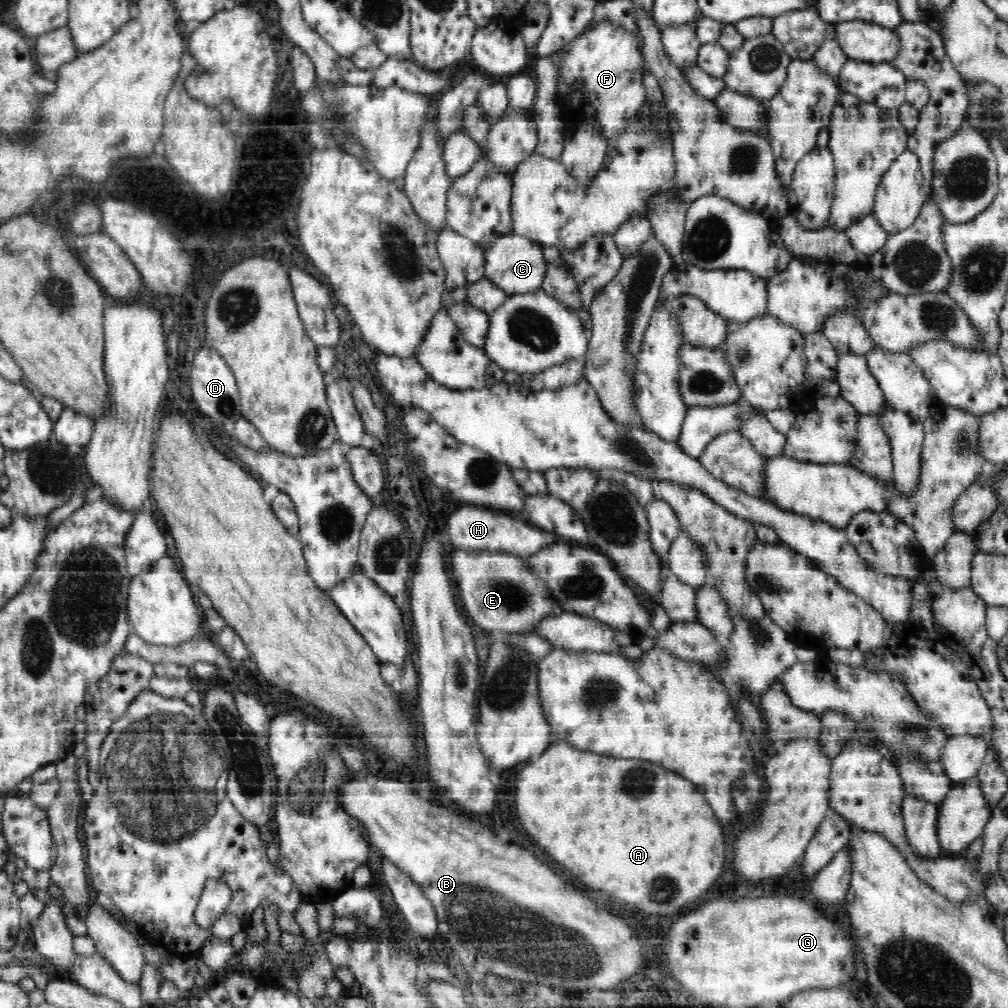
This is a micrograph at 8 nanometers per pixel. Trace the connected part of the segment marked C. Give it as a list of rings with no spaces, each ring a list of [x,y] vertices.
[[[506,233],[484,247],[484,276],[507,296],[532,293],[541,288],[545,267],[543,248],[538,243],[516,233]]]

